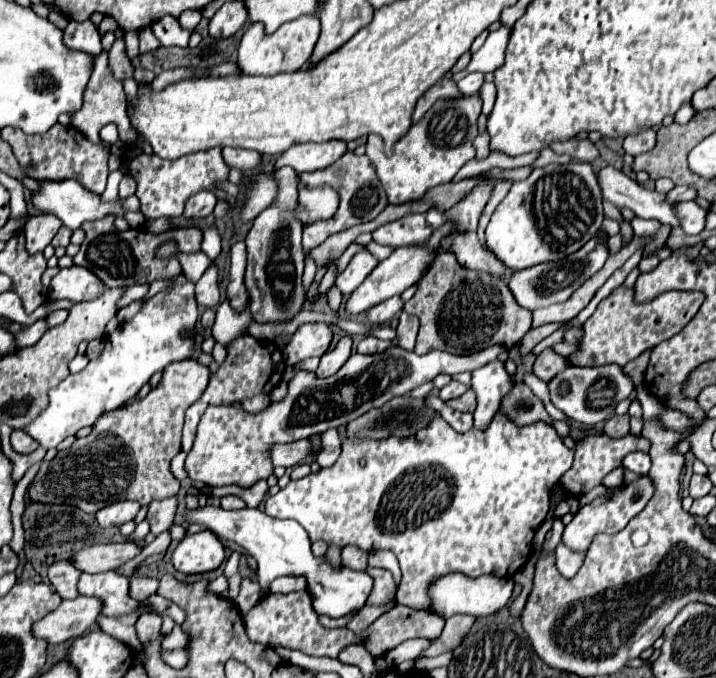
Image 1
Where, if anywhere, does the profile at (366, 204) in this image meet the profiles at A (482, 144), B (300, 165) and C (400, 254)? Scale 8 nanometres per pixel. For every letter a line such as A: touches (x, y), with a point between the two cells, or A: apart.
A: apart
B: touches (326, 167)
C: apart

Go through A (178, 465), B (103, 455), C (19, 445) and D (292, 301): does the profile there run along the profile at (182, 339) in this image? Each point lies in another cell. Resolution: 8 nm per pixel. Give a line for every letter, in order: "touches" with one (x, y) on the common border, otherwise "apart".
A: apart
B: touches (112, 410)
C: touches (32, 437)
D: apart

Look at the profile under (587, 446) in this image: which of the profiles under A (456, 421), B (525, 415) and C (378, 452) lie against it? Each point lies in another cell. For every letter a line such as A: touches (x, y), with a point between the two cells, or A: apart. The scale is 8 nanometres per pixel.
A: apart
B: apart
C: touches (569, 468)

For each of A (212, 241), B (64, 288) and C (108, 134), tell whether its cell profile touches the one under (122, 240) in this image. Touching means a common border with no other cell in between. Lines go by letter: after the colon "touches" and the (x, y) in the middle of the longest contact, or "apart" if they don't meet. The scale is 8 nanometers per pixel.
A: touches (202, 237)
B: touches (92, 272)
C: apart

